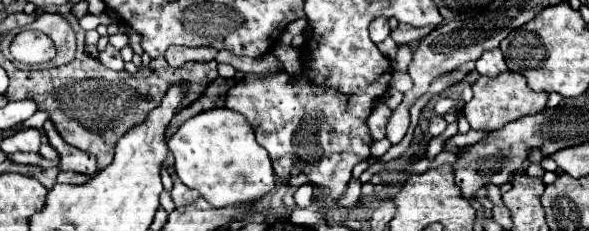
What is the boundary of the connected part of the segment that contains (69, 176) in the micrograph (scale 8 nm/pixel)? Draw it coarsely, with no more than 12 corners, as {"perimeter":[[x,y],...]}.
{"perimeter":[[61,171],[57,181],[79,185],[89,177],[75,171]]}

